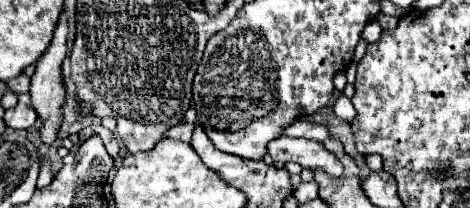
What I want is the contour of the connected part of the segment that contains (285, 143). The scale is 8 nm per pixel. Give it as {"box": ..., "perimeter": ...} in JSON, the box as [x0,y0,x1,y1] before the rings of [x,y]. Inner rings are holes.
{"box":[268,135,344,177],"perimeter":[[[282,135],[272,143],[268,143],[268,153],[274,161],[282,161],[282,163],[294,161],[306,169],[320,169],[330,177],[340,177],[344,171],[336,155],[332,155],[322,143],[304,139],[304,137],[294,139],[294,137]]]}

